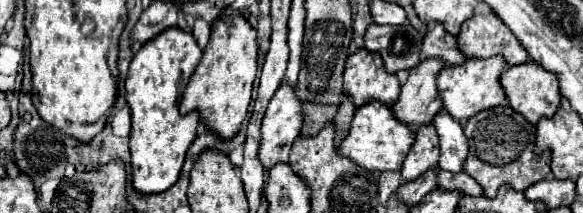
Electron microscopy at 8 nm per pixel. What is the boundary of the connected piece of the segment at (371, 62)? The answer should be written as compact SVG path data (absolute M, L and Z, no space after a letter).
M360 48L346 60L344 94L352 98L352 104L356 108L372 100L394 106L400 94L400 84L394 74L388 74L384 70L380 54L368 54L368 50Z

